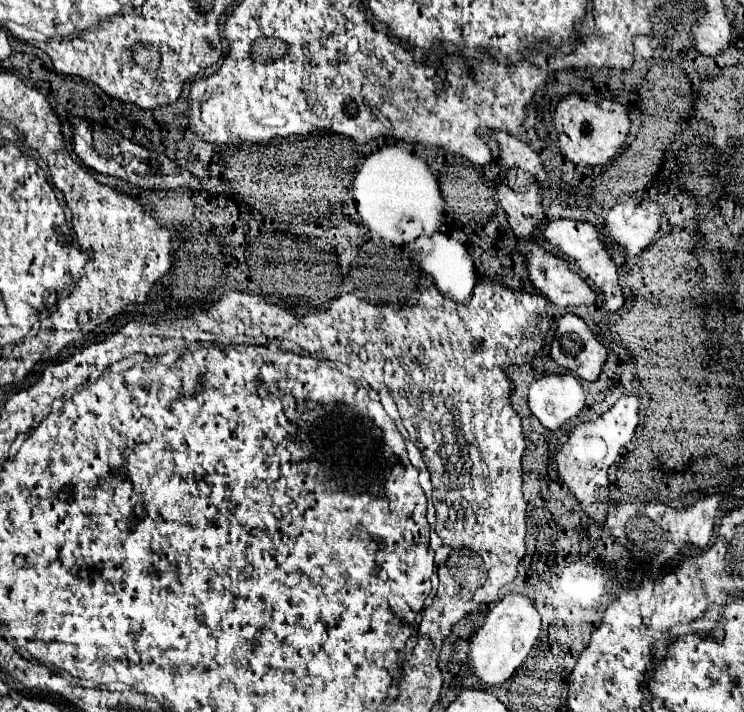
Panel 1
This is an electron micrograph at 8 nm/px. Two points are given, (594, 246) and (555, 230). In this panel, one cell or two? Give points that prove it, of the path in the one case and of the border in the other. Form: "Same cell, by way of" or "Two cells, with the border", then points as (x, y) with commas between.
Same cell, by way of (575, 245)

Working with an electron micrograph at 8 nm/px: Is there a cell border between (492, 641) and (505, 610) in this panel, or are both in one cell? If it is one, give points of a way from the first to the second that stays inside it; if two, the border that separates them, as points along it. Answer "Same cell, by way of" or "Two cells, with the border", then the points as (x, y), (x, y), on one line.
Same cell, by way of (494, 616)

